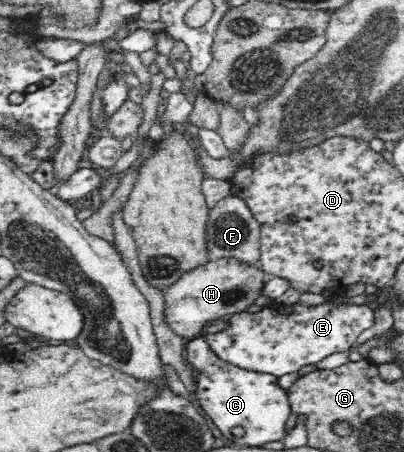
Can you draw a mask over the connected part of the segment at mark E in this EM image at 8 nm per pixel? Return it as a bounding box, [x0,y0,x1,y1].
[202,300,374,377]

